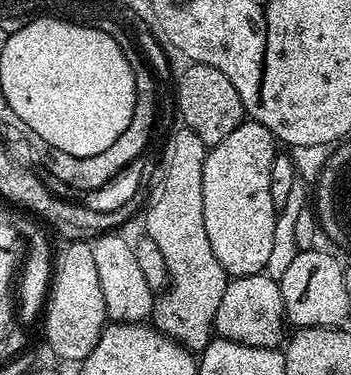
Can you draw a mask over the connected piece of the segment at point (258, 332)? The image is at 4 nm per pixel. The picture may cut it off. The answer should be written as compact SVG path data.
M265 273L238 276L229 279L224 290L223 301L214 319L215 333L221 338L253 348L275 348L281 345L286 327L283 310L281 283Z

